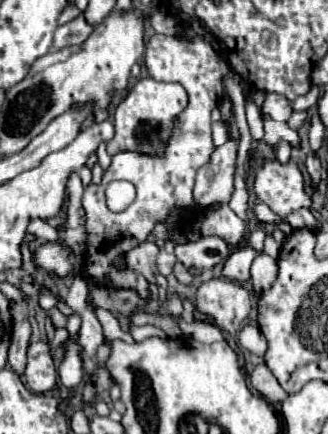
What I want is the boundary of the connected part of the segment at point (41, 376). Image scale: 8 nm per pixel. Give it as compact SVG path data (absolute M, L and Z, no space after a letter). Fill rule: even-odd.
M44 341L32 343L28 347L28 367L26 367L26 385L34 393L48 393L56 389L58 373L50 355L50 347Z

